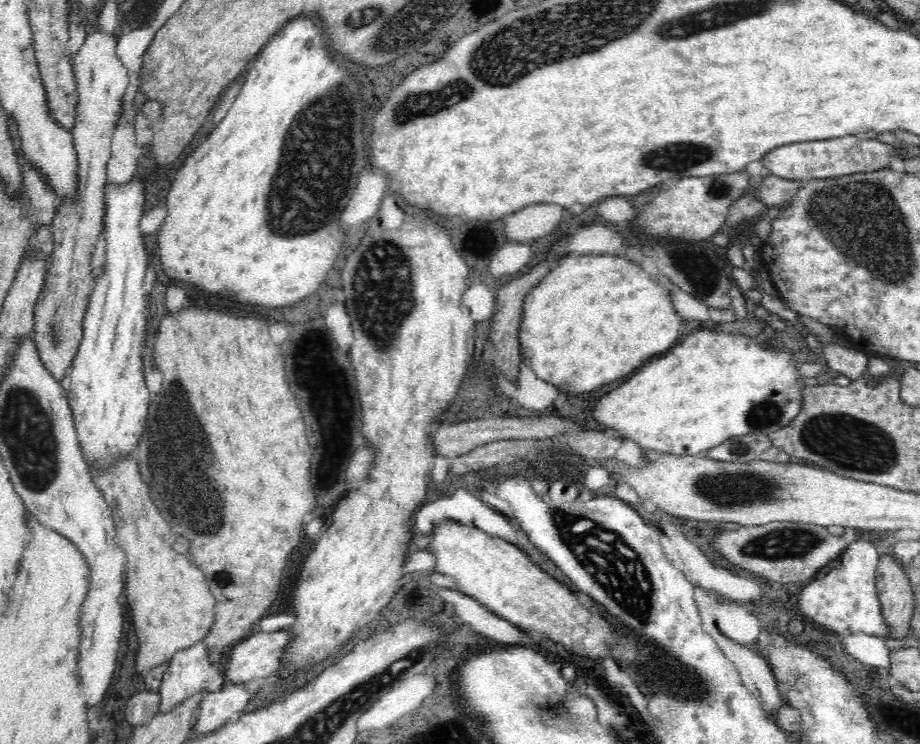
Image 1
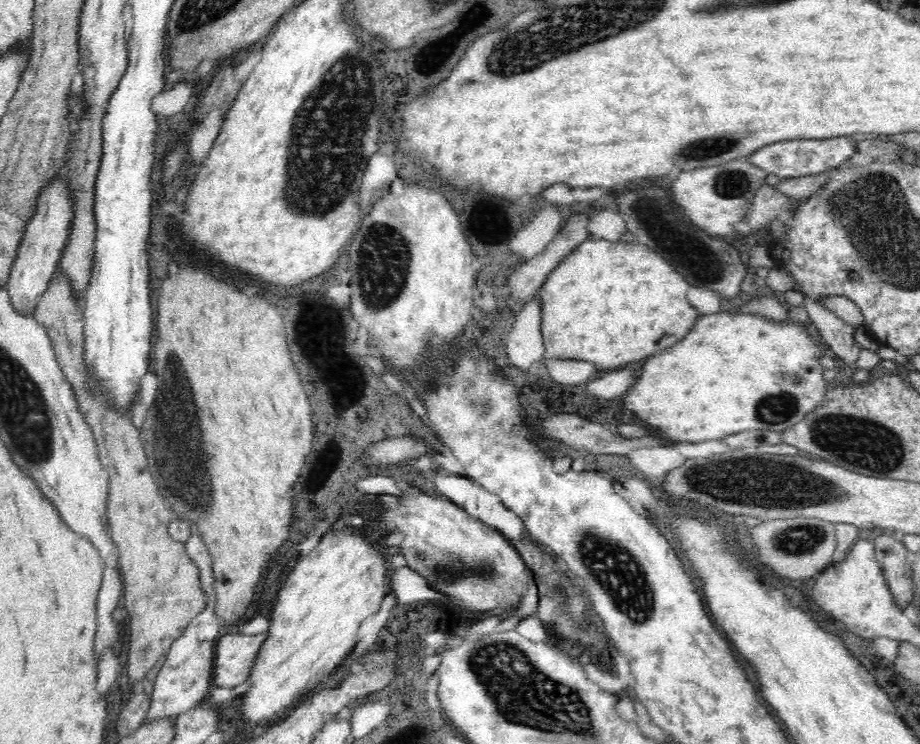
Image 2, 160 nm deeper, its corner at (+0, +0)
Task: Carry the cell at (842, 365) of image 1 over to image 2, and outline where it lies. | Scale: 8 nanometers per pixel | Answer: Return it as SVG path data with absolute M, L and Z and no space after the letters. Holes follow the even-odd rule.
M808 295L804 297L803 304L808 311L810 323L818 328L822 343L830 347L830 351L832 350L843 366L856 362L860 357L861 347L854 340L854 326L846 324L842 318L838 318L834 312L810 299Z

